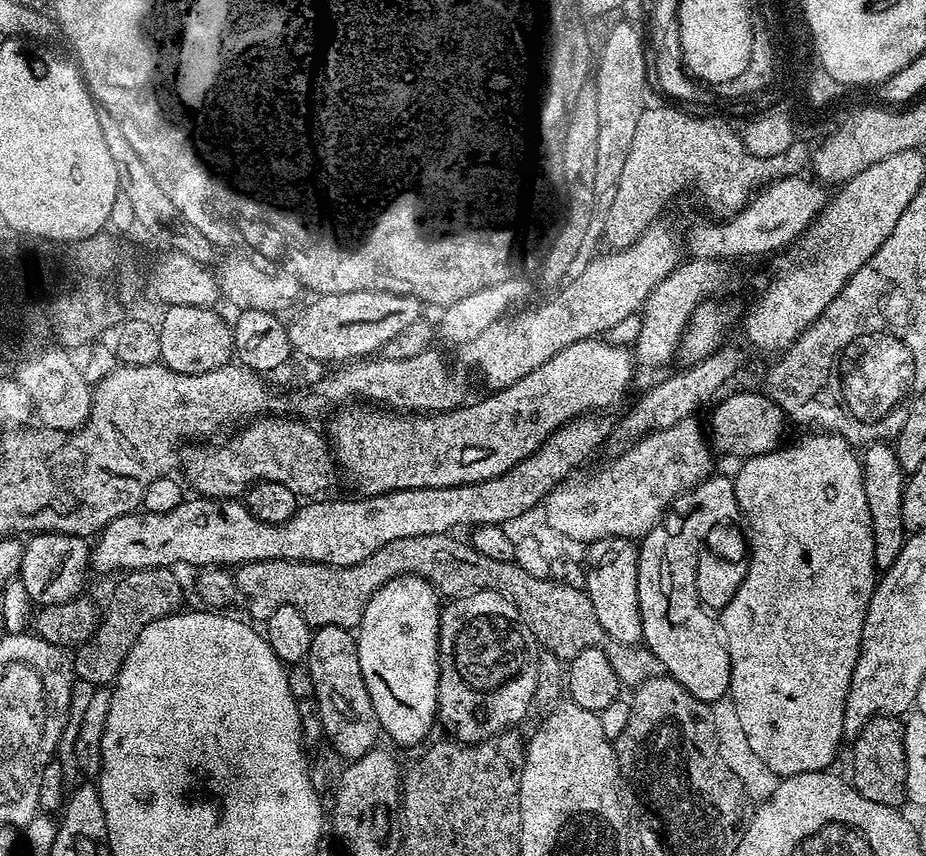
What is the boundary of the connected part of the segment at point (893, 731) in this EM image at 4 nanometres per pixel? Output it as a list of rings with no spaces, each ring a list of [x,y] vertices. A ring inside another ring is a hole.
[[[876,716],[869,720],[867,726],[851,741],[852,776],[850,783],[862,794],[862,798],[870,798],[870,802],[878,802],[882,806],[896,807],[897,800],[903,798],[902,787],[906,786],[906,750],[904,749],[904,726],[897,717]]]

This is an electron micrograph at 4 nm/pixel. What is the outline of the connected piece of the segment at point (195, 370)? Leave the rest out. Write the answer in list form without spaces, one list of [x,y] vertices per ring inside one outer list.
[[[173,304],[159,317],[160,359],[178,374],[202,374],[229,363],[234,356],[234,332],[215,307]]]

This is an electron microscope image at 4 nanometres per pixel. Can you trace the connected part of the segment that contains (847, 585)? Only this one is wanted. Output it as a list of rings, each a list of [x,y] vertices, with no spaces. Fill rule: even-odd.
[[[808,430],[805,436],[800,436],[793,442],[792,448],[781,446],[773,452],[749,456],[734,475],[736,486],[737,509],[744,511],[748,519],[746,523],[746,539],[750,549],[748,569],[744,581],[737,584],[732,595],[727,597],[722,611],[718,616],[718,624],[726,641],[728,657],[730,658],[730,701],[736,707],[736,720],[744,731],[744,740],[748,748],[769,768],[777,772],[777,777],[797,776],[803,772],[822,772],[836,756],[840,744],[844,740],[842,718],[844,717],[844,703],[850,690],[850,682],[854,674],[854,666],[858,662],[860,643],[862,642],[862,626],[866,618],[868,603],[872,592],[878,583],[878,569],[874,558],[874,534],[872,533],[872,519],[866,502],[864,489],[864,469],[859,455],[854,453],[853,445],[843,440],[835,432],[827,430]]]

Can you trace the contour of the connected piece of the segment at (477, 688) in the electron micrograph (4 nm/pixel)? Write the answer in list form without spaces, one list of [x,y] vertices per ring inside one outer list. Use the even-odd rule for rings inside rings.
[[[477,590],[462,596],[449,599],[443,605],[440,614],[440,677],[438,678],[438,720],[444,723],[445,733],[451,734],[459,743],[478,744],[482,740],[488,740],[491,736],[497,736],[500,732],[506,732],[517,727],[516,723],[531,710],[536,700],[536,679],[538,678],[538,662],[542,648],[535,634],[528,629],[528,623],[520,617],[520,612],[500,592],[485,592]]]

